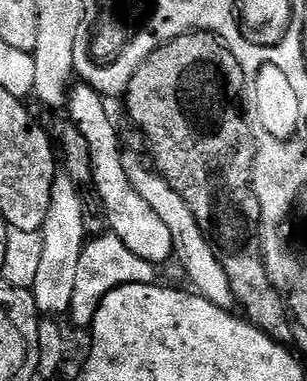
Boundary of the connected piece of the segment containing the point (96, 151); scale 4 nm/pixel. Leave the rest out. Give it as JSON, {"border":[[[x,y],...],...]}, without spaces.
{"border":[[[76,84],[73,85],[69,93],[66,110],[70,115],[71,122],[78,128],[78,132],[82,132],[82,136],[86,136],[86,144],[90,144],[92,167],[94,168],[92,185],[96,193],[100,195],[100,202],[104,205],[107,229],[116,234],[118,240],[122,240],[122,244],[126,244],[126,248],[130,248],[130,252],[134,252],[134,256],[142,256],[142,260],[161,264],[160,262],[166,261],[168,257],[171,259],[174,254],[170,228],[166,228],[166,223],[159,218],[158,212],[154,212],[154,208],[150,208],[150,204],[146,204],[146,200],[142,200],[142,196],[138,196],[138,192],[134,192],[130,179],[124,171],[125,151],[120,150],[120,138],[116,135],[116,126],[112,123],[112,118],[108,115],[104,104],[106,104],[105,99],[94,87]]]}

